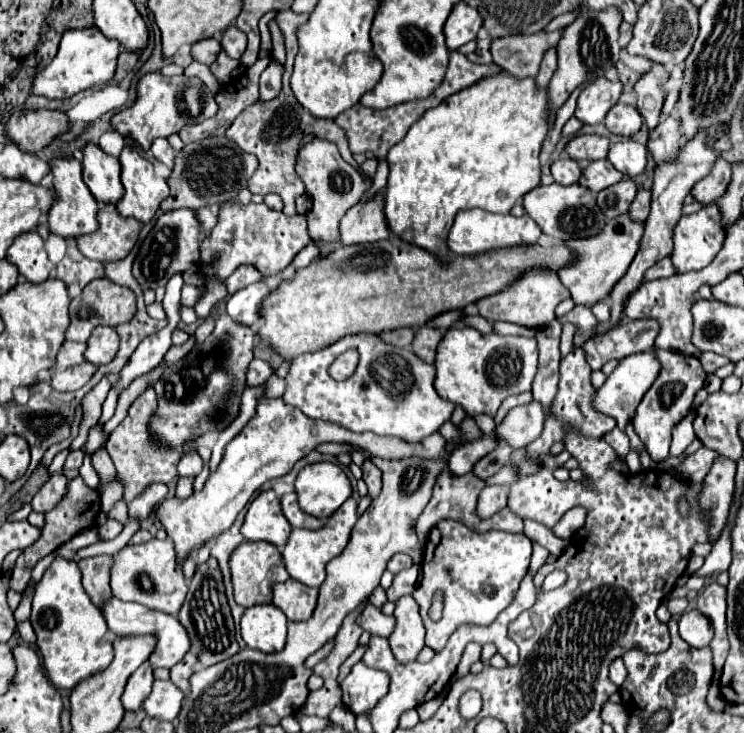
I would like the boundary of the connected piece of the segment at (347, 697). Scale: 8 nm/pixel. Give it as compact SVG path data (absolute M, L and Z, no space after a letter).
M358 662L342 682L342 704L356 716L368 712L382 696L386 696L388 684L386 672Z

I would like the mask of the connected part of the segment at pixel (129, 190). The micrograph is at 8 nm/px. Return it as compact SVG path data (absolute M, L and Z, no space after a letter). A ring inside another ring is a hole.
M124 148L120 164L126 194L118 202L116 210L122 216L130 216L146 224L154 218L160 202L168 196L168 184L164 178L154 174L154 166L134 148Z

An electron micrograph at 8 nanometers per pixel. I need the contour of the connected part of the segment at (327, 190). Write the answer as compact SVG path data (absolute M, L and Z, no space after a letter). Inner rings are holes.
M316 138L314 142L310 142L308 146L304 146L300 150L298 162L296 162L296 172L302 178L306 192L312 200L312 210L306 214L310 238L338 244L338 224L340 224L342 216L354 204L358 204L360 196L370 188L370 180L360 178L360 174L342 160L336 144L330 140L324 140L324 138Z

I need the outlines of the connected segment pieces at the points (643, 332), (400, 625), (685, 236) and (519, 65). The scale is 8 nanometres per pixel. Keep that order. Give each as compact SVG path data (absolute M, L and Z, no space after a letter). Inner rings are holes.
M626 320L608 334L598 334L582 344L592 370L600 370L608 360L622 360L630 354L650 350L660 326L656 320Z
M400 596L392 616L396 618L396 628L388 638L392 654L402 662L416 660L418 652L424 648L424 626L416 600L412 596Z
M708 204L696 214L682 216L676 230L674 230L674 252L672 252L672 262L674 262L675 273L682 274L691 270L701 270L714 260L718 250L724 244L724 230L722 230L722 216L716 204Z
M556 30L556 32L536 32L532 36L518 34L496 38L490 48L494 64L498 64L502 70L510 72L516 78L536 76L544 52L558 44L560 34L562 32Z

